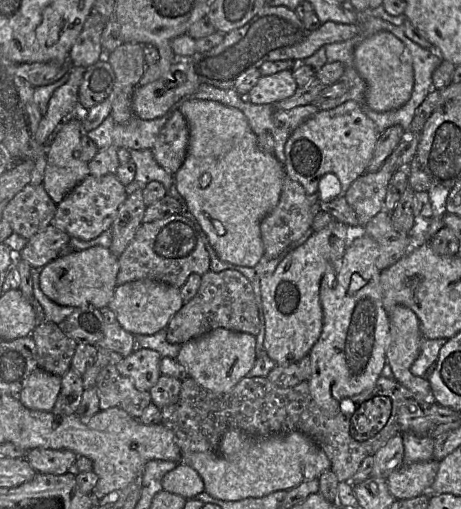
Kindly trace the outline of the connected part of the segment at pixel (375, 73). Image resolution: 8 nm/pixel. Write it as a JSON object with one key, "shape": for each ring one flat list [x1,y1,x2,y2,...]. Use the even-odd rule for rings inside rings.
{"shape":[[380,31,363,40,355,48,354,65,366,83,366,103,374,111,396,110,409,101,414,86,412,59,404,43,392,33]]}

